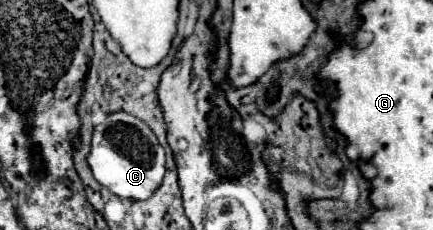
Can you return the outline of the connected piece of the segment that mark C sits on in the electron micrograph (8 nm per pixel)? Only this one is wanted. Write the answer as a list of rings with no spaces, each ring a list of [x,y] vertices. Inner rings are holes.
[[[125,111],[107,113],[105,123],[93,129],[87,163],[103,187],[125,199],[149,199],[165,175],[165,151],[155,133],[141,119]]]

